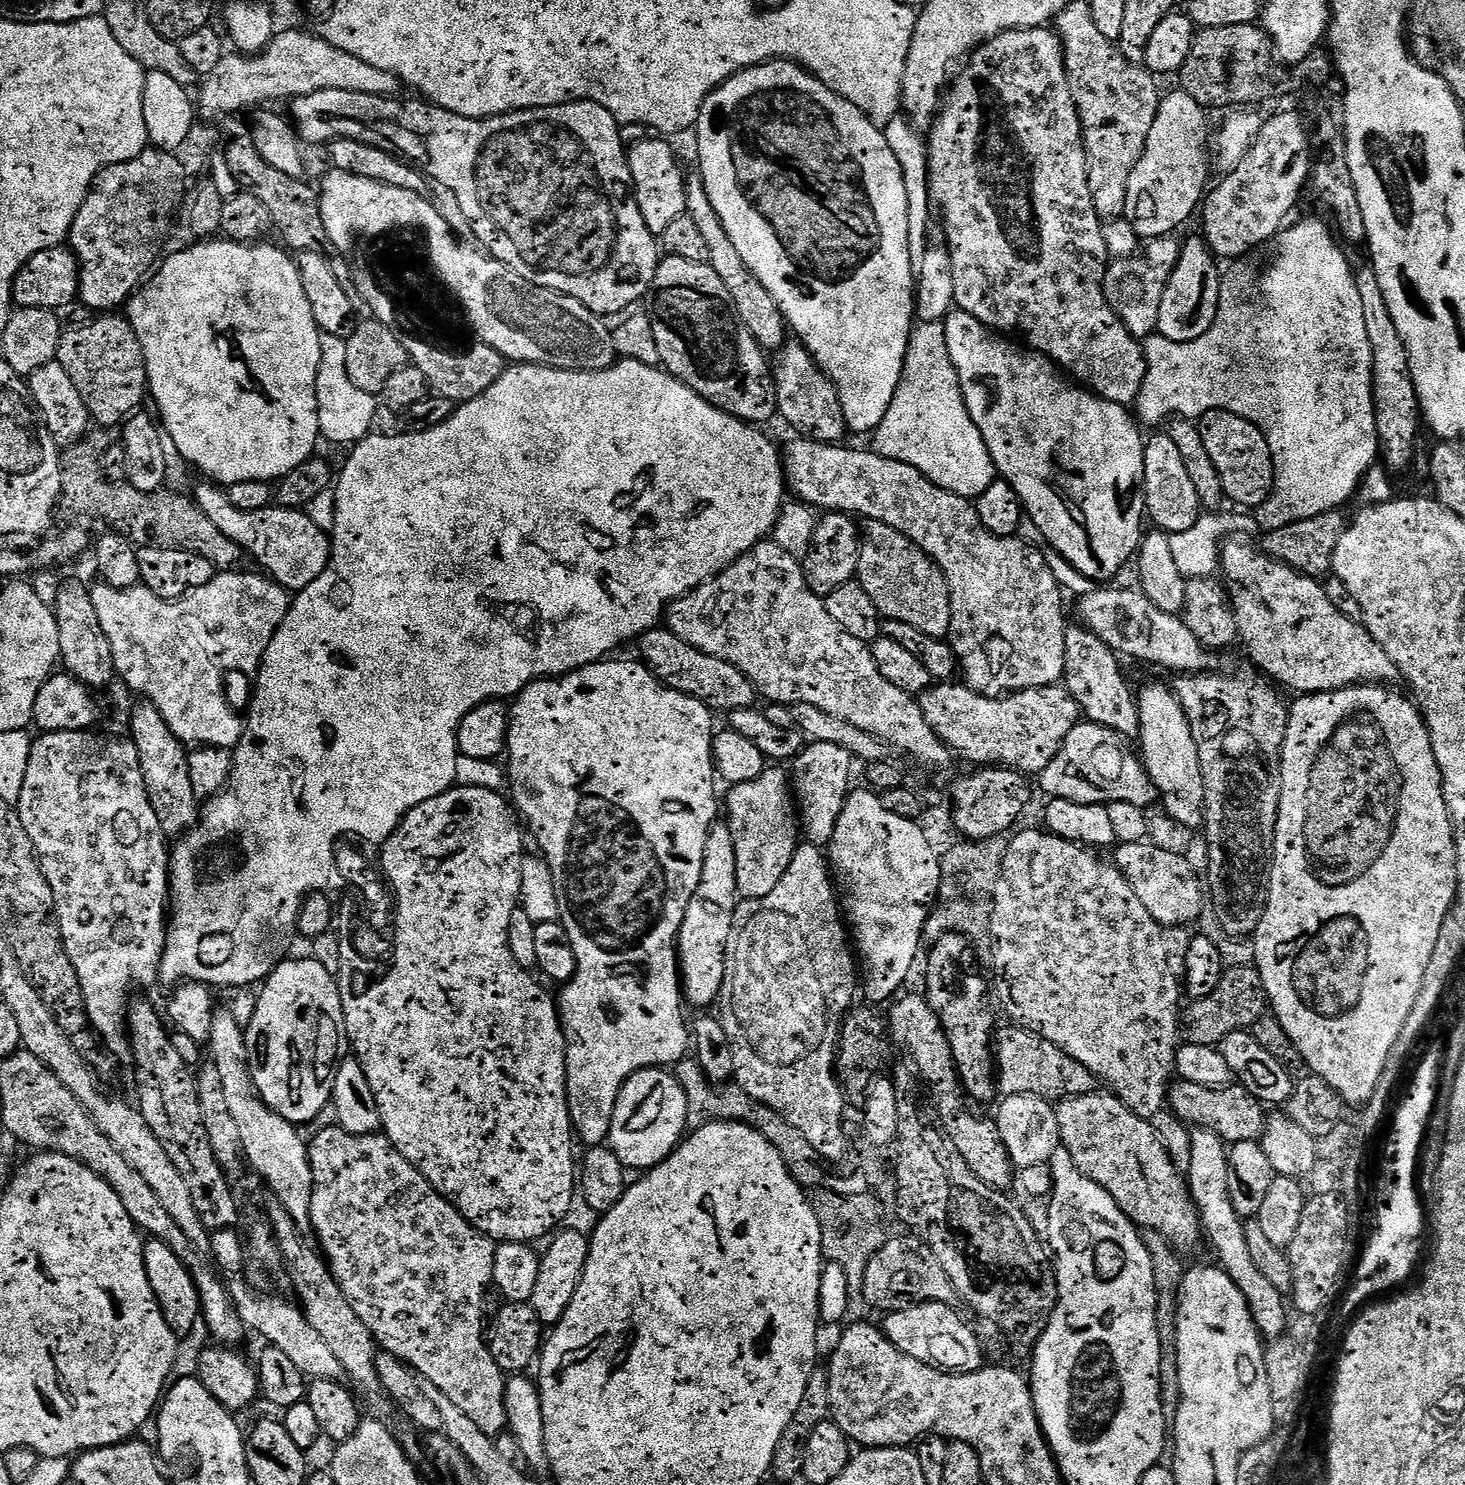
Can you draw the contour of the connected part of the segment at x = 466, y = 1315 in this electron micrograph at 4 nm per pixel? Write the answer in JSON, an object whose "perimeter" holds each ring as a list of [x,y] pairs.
{"perimeter":[[[335,1126],[330,1129],[322,1130],[321,1132],[315,1133],[311,1137],[310,1140],[310,1155],[312,1157],[312,1177],[313,1177],[313,1188],[311,1194],[311,1203],[312,1204],[312,1224],[316,1227],[316,1236],[320,1239],[319,1247],[322,1249],[323,1255],[326,1257],[328,1261],[328,1267],[332,1269],[332,1274],[335,1276],[338,1283],[340,1283],[340,1288],[342,1291],[347,1294],[348,1299],[352,1301],[353,1304],[356,1305],[357,1309],[359,1309],[360,1317],[364,1319],[366,1322],[366,1326],[372,1332],[372,1337],[377,1342],[377,1345],[387,1355],[389,1356],[397,1356],[400,1360],[404,1361],[405,1364],[411,1366],[411,1368],[416,1369],[416,1371],[420,1372],[423,1376],[427,1377],[435,1386],[441,1389],[444,1392],[445,1396],[448,1397],[449,1400],[452,1401],[453,1407],[457,1413],[465,1412],[466,1415],[469,1416],[470,1419],[473,1420],[475,1427],[479,1429],[479,1431],[483,1432],[485,1436],[489,1438],[496,1438],[496,1435],[499,1434],[500,1431],[505,1431],[508,1428],[508,1410],[506,1408],[506,1388],[508,1386],[508,1380],[506,1379],[505,1372],[500,1369],[498,1366],[498,1362],[492,1356],[492,1349],[490,1347],[489,1341],[486,1339],[486,1328],[484,1332],[484,1307],[488,1304],[488,1291],[493,1290],[494,1281],[495,1281],[495,1264],[496,1264],[496,1250],[498,1247],[497,1241],[493,1240],[491,1236],[486,1236],[484,1233],[479,1232],[477,1228],[460,1213],[459,1208],[456,1207],[453,1201],[449,1200],[447,1196],[436,1191],[436,1187],[432,1185],[432,1183],[425,1178],[424,1175],[421,1174],[420,1169],[416,1167],[416,1165],[411,1164],[406,1157],[402,1155],[396,1148],[396,1145],[392,1143],[391,1140],[388,1139],[387,1135],[384,1134],[373,1134],[371,1136],[359,1136],[358,1134],[352,1134],[347,1132],[346,1129],[341,1128],[339,1126]]]}

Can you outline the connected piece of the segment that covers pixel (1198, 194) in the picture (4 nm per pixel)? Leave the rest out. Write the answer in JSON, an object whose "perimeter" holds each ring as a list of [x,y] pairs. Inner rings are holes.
{"perimeter":[[[1175,91],[1161,99],[1158,118],[1154,118],[1154,127],[1150,130],[1150,138],[1146,138],[1142,158],[1130,174],[1125,211],[1127,219],[1142,238],[1173,235],[1177,231],[1175,228],[1182,227],[1195,212],[1197,215],[1209,187],[1209,113],[1194,102],[1190,94]]]}

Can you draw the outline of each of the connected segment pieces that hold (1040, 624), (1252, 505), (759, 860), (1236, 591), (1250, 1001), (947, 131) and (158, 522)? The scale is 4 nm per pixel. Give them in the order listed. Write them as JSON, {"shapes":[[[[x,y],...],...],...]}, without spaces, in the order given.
{"shapes":[[[[795,438],[786,448],[786,484],[791,495],[797,501],[803,502],[816,510],[824,512],[847,512],[857,514],[861,512],[861,517],[886,522],[886,526],[894,526],[906,538],[910,538],[919,548],[939,566],[948,580],[948,587],[952,589],[952,630],[950,633],[950,643],[956,654],[959,671],[962,673],[963,683],[973,688],[981,696],[1007,696],[1014,692],[1030,690],[1031,688],[1041,688],[1051,684],[1060,684],[1064,679],[1064,667],[1066,666],[1066,630],[1069,628],[1069,621],[1064,621],[1064,596],[1062,585],[1057,573],[1052,573],[1052,568],[1048,565],[1048,560],[1036,548],[1031,548],[1028,544],[1023,544],[1016,536],[996,536],[993,532],[987,532],[982,524],[982,518],[978,518],[976,505],[969,497],[959,496],[945,488],[939,488],[937,484],[928,476],[923,476],[914,466],[906,462],[891,460],[885,456],[879,456],[875,450],[863,452],[860,448],[844,448],[840,444],[823,444],[821,440],[810,440],[807,438]]],[[[1221,408],[1210,410],[1200,417],[1198,427],[1214,466],[1218,466],[1225,497],[1241,504],[1239,507],[1244,510],[1255,510],[1267,505],[1273,495],[1276,479],[1270,446],[1262,430],[1258,430],[1258,426],[1254,426],[1246,418]]],[[[768,766],[758,778],[742,782],[731,789],[726,800],[726,816],[730,821],[732,841],[736,847],[736,890],[745,901],[761,900],[782,882],[797,848],[802,843],[801,817],[798,815],[797,797],[794,795],[790,772],[784,766]]],[[[1232,538],[1223,545],[1219,567],[1232,597],[1232,609],[1240,626],[1240,640],[1248,647],[1248,656],[1253,660],[1251,663],[1263,675],[1285,689],[1293,688],[1296,694],[1333,692],[1365,682],[1384,686],[1397,679],[1398,673],[1390,654],[1374,642],[1359,619],[1347,616],[1343,607],[1328,597],[1319,579],[1295,572],[1284,561],[1272,559],[1259,547],[1251,548],[1242,539]]],[[[1238,965],[1225,967],[1222,982],[1214,994],[1206,998],[1192,1000],[1182,1012],[1182,1036],[1189,1044],[1198,1046],[1219,1046],[1230,1034],[1251,1030],[1270,1008],[1268,995],[1260,977],[1260,971],[1254,966]]],[[[1048,26],[1015,28],[998,34],[992,40],[985,40],[967,57],[964,66],[961,72],[959,69],[955,73],[943,97],[940,111],[930,125],[932,133],[927,133],[926,136],[931,199],[937,205],[940,203],[948,215],[946,247],[953,260],[955,307],[978,318],[985,326],[1001,334],[1015,334],[1027,347],[1050,357],[1065,373],[1071,374],[1101,400],[1125,406],[1135,405],[1148,369],[1146,348],[1124,324],[1123,318],[1116,312],[1106,291],[1110,253],[1104,237],[1102,217],[1094,206],[1090,190],[1088,151],[1084,148],[1084,127],[1080,124],[1080,114],[1076,109],[1072,87],[1068,81],[1068,71],[1064,65],[1064,45],[1061,44],[1059,35]]],[[[81,442],[65,447],[62,452],[60,462],[60,473],[62,474],[62,492],[59,511],[70,516],[85,516],[88,520],[101,520],[113,532],[119,532],[120,535],[131,540],[138,546],[152,546],[166,548],[180,548],[185,552],[198,554],[202,558],[210,561],[218,570],[232,570],[239,567],[241,558],[244,558],[243,548],[238,546],[232,539],[226,537],[218,530],[218,526],[206,517],[205,512],[197,507],[195,501],[188,495],[180,496],[169,488],[161,488],[152,492],[141,492],[134,488],[127,481],[109,480],[107,474],[104,473],[104,468],[100,464],[100,456],[98,448],[89,442]]]]}

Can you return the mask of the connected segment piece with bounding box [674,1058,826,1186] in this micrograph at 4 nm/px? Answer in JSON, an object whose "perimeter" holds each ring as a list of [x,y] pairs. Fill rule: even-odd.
{"perimeter":[[[685,1058],[680,1061],[675,1069],[676,1080],[682,1086],[686,1094],[688,1103],[688,1122],[693,1129],[701,1128],[711,1122],[711,1120],[739,1120],[741,1122],[755,1122],[760,1131],[764,1133],[765,1138],[779,1150],[784,1161],[787,1162],[792,1177],[800,1183],[801,1186],[816,1186],[823,1181],[826,1172],[820,1169],[822,1157],[806,1142],[806,1138],[790,1122],[782,1119],[777,1112],[771,1108],[757,1103],[748,1096],[739,1086],[717,1086],[705,1076],[699,1063],[695,1059]]]}

